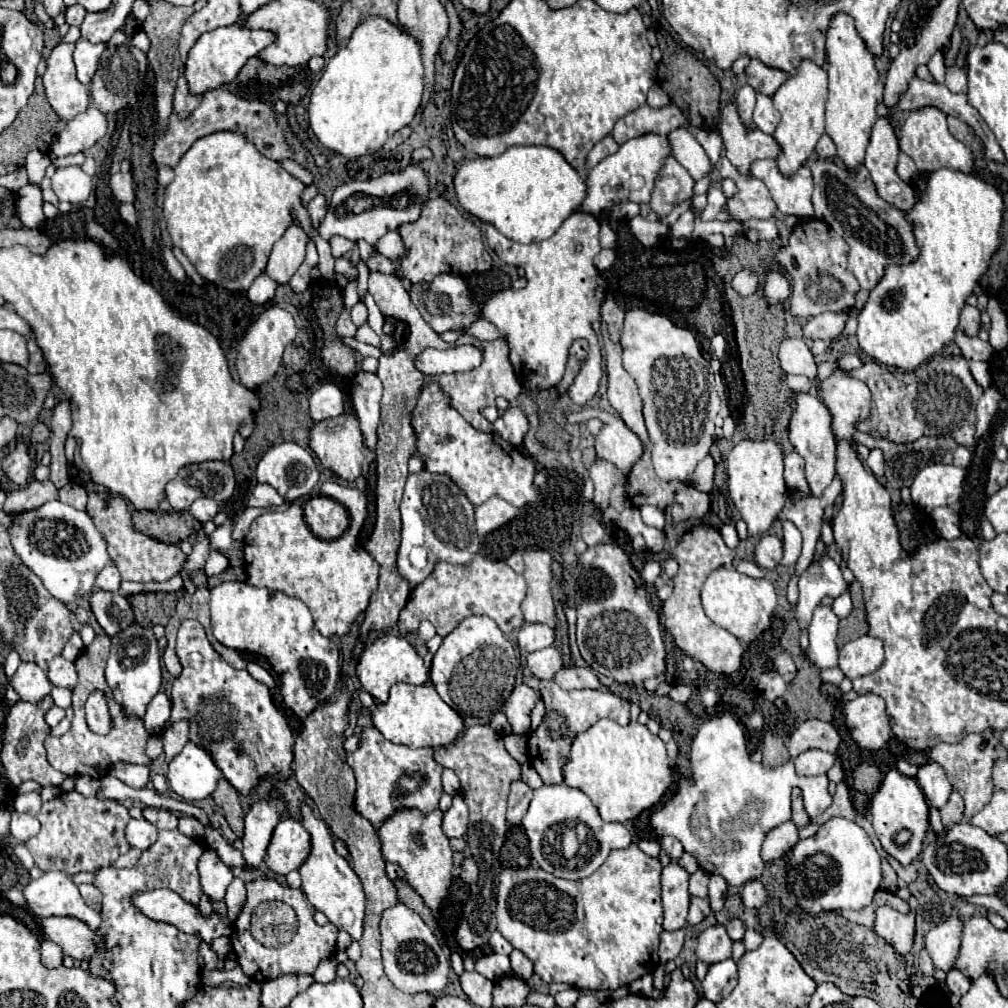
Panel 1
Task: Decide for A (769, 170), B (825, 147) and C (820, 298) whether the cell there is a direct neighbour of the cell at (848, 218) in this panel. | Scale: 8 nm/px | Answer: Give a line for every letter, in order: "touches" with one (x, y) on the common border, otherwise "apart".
A: touches (813, 188)
B: touches (825, 158)
C: touches (846, 243)

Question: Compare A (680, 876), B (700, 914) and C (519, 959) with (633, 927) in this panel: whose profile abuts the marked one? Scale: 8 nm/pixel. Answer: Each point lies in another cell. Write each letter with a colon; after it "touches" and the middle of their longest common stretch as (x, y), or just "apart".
A: touches (661, 900)
B: apart
C: touches (527, 956)

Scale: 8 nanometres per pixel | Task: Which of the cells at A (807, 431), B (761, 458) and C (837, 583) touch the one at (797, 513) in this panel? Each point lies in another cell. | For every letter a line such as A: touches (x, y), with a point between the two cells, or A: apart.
A: touches (823, 491)
B: touches (782, 508)
C: touches (798, 580)

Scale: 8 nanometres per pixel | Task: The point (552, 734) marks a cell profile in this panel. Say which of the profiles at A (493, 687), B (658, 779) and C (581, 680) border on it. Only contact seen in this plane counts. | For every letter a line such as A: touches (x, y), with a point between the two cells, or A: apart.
A: apart
B: touches (583, 731)
C: touches (575, 688)

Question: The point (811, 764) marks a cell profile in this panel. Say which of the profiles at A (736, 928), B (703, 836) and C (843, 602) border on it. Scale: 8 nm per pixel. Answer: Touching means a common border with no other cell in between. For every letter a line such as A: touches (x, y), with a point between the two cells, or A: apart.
A: apart
B: touches (804, 775)
C: apart

